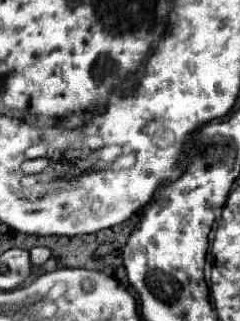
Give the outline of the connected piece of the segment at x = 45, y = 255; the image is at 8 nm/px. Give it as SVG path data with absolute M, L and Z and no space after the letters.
M36 246L36 248L32 248L30 250L30 258L32 258L32 264L36 264L36 266L40 266L40 264L44 264L48 258L50 258L50 248L44 248L44 246Z

